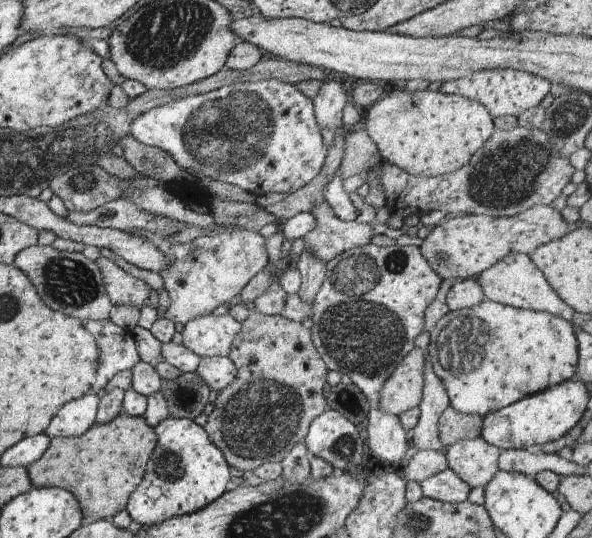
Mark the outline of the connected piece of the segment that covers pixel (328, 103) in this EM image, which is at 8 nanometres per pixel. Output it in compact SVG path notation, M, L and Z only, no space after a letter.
M331 78L321 81L320 89L311 99L318 129L320 131L322 129L335 129L335 131L340 129L342 127L342 109L349 100L350 97L346 95L342 83L333 81Z

